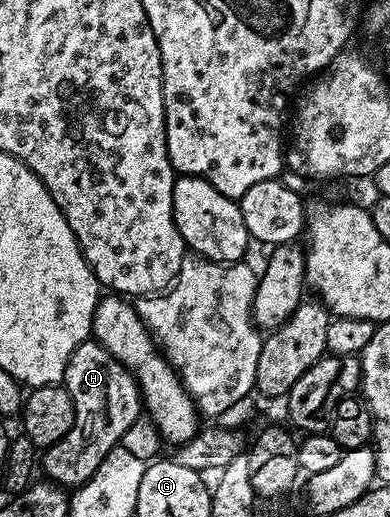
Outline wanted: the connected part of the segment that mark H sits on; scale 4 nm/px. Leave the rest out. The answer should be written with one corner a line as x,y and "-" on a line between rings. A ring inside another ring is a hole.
96,340
79,344
79,348
71,352
63,385
75,404
75,424
71,424
71,432
67,432
63,440
44,447
39,470
58,487
76,488
95,476
99,464
103,464
103,456
119,446
123,432
142,417
143,399
132,370
115,360

